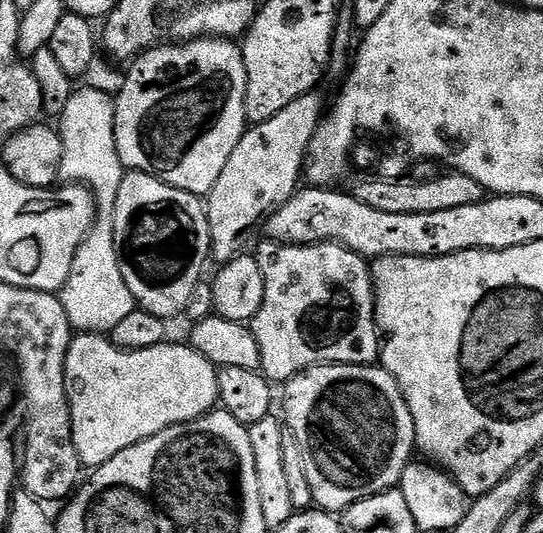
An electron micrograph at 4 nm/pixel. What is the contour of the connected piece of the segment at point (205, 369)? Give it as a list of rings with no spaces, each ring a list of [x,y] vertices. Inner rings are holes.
[[[77,334],[69,343],[69,349],[65,355],[65,386],[67,388],[67,402],[71,410],[71,430],[73,431],[73,441],[75,442],[75,450],[79,454],[82,465],[86,469],[92,470],[103,466],[103,462],[111,462],[111,458],[115,458],[115,454],[119,454],[123,450],[127,450],[131,446],[135,446],[139,442],[143,442],[147,438],[151,438],[155,434],[159,434],[163,430],[167,430],[176,424],[186,424],[195,418],[205,416],[208,412],[214,411],[218,407],[219,401],[217,394],[219,392],[219,382],[217,381],[217,368],[207,358],[203,358],[203,354],[199,354],[188,343],[172,344],[166,342],[159,346],[151,346],[147,350],[123,350],[113,345],[112,339],[106,338],[101,334]]]

